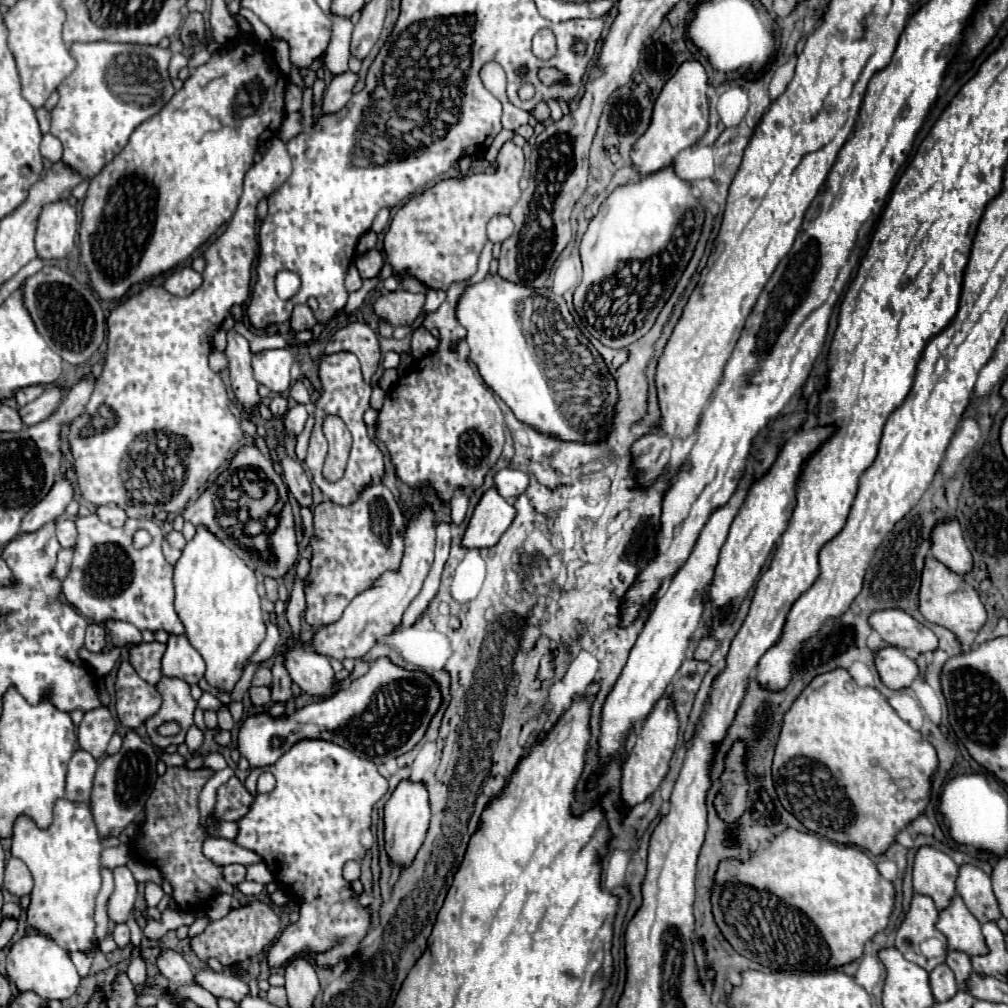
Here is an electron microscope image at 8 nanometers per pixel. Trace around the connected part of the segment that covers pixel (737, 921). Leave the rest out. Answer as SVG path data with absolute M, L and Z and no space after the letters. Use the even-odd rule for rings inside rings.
M785 829L777 839L771 841L771 845L767 849L759 849L749 861L737 861L737 859L725 859L721 861L717 875L715 875L715 887L713 887L713 895L711 895L711 903L713 903L713 915L715 915L715 923L719 925L721 933L725 935L725 939L733 945L733 949L759 963L769 967L771 971L803 971L803 973L825 973L831 969L837 969L845 963L851 963L855 959L859 959L863 955L863 947L867 941L871 941L877 933L881 933L887 923L889 917L893 913L895 907L895 887L891 881L887 881L885 877L881 877L881 873L877 871L875 861L863 853L861 849L853 847L853 845L844 845L830 841L826 837L817 835L810 831L797 831L797 829Z

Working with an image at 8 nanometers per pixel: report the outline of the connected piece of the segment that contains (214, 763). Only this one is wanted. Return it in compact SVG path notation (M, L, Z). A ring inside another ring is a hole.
M218 752L210 753L204 760L203 767L213 770L222 770L228 766L225 758Z

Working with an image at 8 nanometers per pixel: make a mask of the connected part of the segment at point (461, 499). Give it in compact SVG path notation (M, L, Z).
M459 489L459 493L455 493L455 497L451 499L451 521L453 525L461 525L467 513L467 495L463 493L463 489Z

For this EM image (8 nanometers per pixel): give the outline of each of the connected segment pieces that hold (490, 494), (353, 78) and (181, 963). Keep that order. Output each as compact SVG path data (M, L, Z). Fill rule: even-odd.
M491 487L481 497L475 513L469 521L469 527L463 537L463 547L493 547L499 537L513 523L517 511L511 503L507 503L497 487Z
M351 71L333 77L333 81L329 83L329 87L327 87L325 95L323 95L321 115L333 115L333 113L341 111L345 107L345 103L353 95L353 85L355 83L357 83L357 75L351 73Z
M163 951L159 955L159 971L171 981L171 983L193 983L195 981L195 971L191 965L175 951Z

